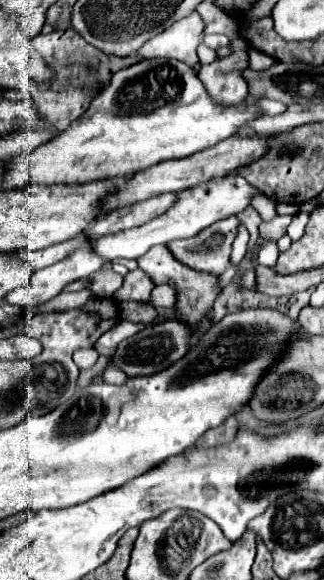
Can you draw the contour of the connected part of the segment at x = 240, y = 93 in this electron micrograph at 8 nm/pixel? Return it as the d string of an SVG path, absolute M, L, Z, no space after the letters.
M232 41L234 53L222 57L210 65L202 65L198 71L200 81L206 85L206 91L218 101L218 105L240 105L248 97L248 85L242 79L242 69L248 67L246 41Z

